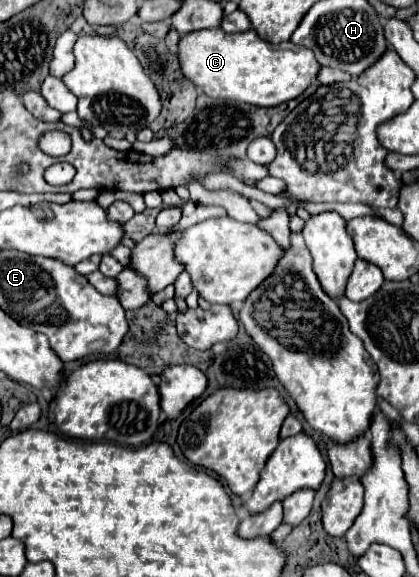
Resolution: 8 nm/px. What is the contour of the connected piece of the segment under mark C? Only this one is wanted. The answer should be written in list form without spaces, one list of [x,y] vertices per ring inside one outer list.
[[[223,29],[187,33],[179,41],[179,61],[183,75],[201,87],[207,97],[221,97],[257,107],[277,107],[299,97],[317,81],[321,69],[311,49],[291,41],[271,45],[263,41],[255,29],[241,33],[225,33]]]

